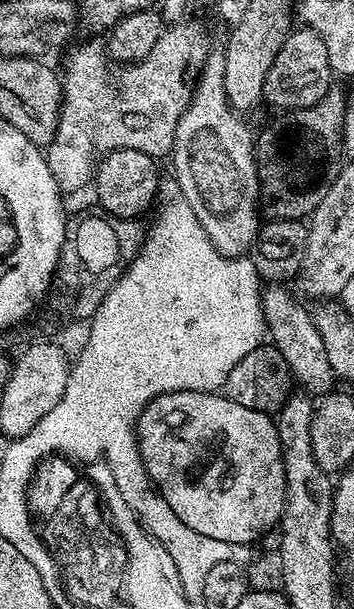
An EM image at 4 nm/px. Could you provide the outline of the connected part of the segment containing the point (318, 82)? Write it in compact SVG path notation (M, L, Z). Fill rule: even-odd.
M307 27L289 33L263 83L263 100L280 111L298 110L314 105L332 85L328 49L316 32Z

